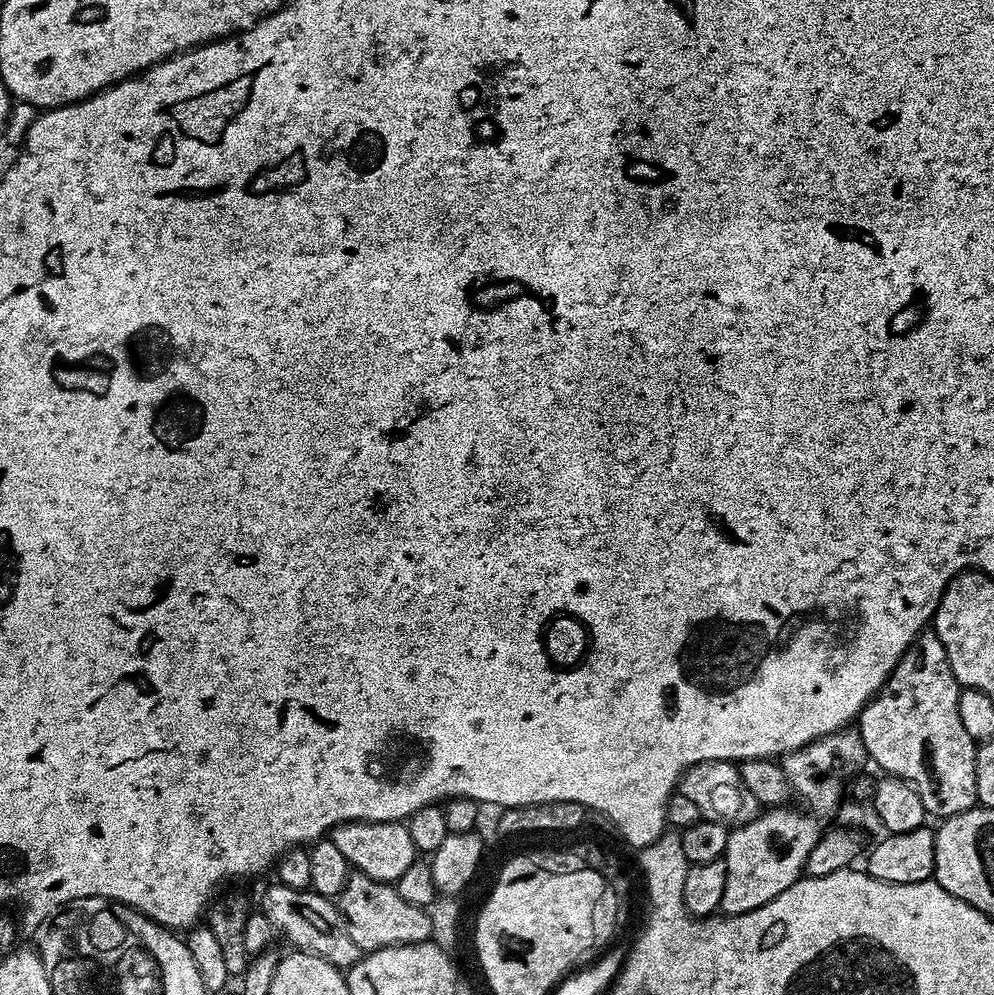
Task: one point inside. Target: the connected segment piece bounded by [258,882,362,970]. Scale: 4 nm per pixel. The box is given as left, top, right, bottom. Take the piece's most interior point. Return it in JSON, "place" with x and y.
{"place":[312,923]}

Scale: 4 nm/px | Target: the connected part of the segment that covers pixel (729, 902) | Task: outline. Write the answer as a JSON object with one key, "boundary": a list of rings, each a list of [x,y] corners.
{"boundary":[[[772,806],[761,811],[750,822],[733,827],[728,833],[726,850],[722,859],[726,862],[726,890],[722,894],[719,911],[725,912],[729,918],[746,914],[750,910],[758,910],[770,898],[778,898],[782,890],[794,886],[794,882],[805,875],[806,858],[810,858],[810,850],[820,841],[822,827],[808,812],[795,812],[792,806]]]}

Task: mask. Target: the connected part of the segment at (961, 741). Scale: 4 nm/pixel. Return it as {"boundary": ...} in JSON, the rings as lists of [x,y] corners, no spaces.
{"boundary":[[[925,630],[904,652],[896,669],[888,676],[879,692],[869,700],[859,714],[858,731],[867,759],[881,769],[881,773],[905,780],[922,798],[922,806],[929,817],[943,818],[962,814],[977,807],[976,799],[976,749],[977,741],[966,732],[958,714],[961,686],[950,670],[946,650],[935,631]]]}

